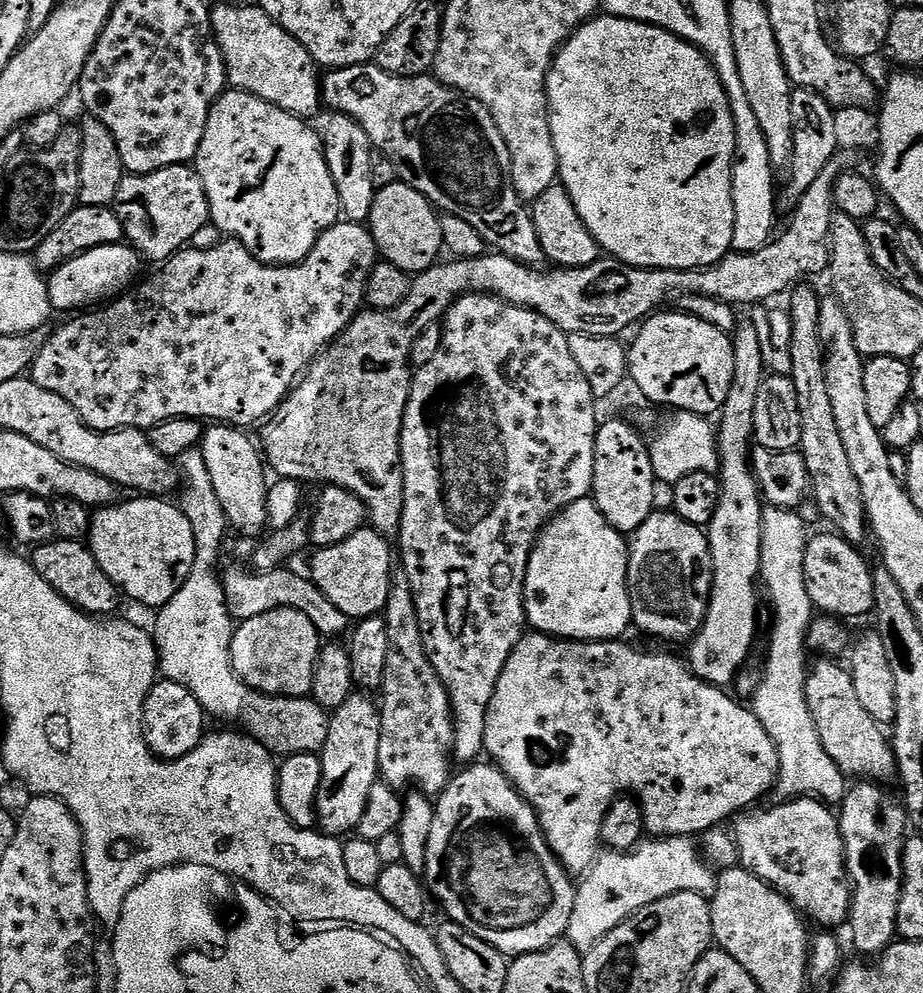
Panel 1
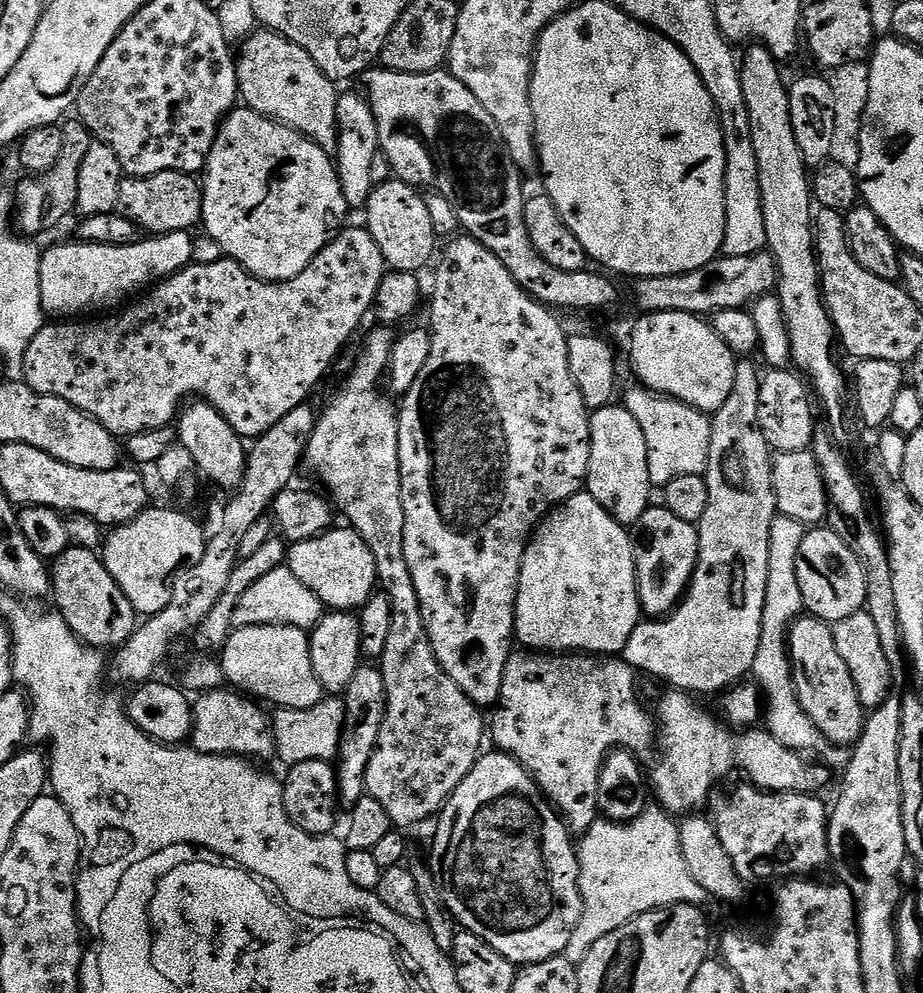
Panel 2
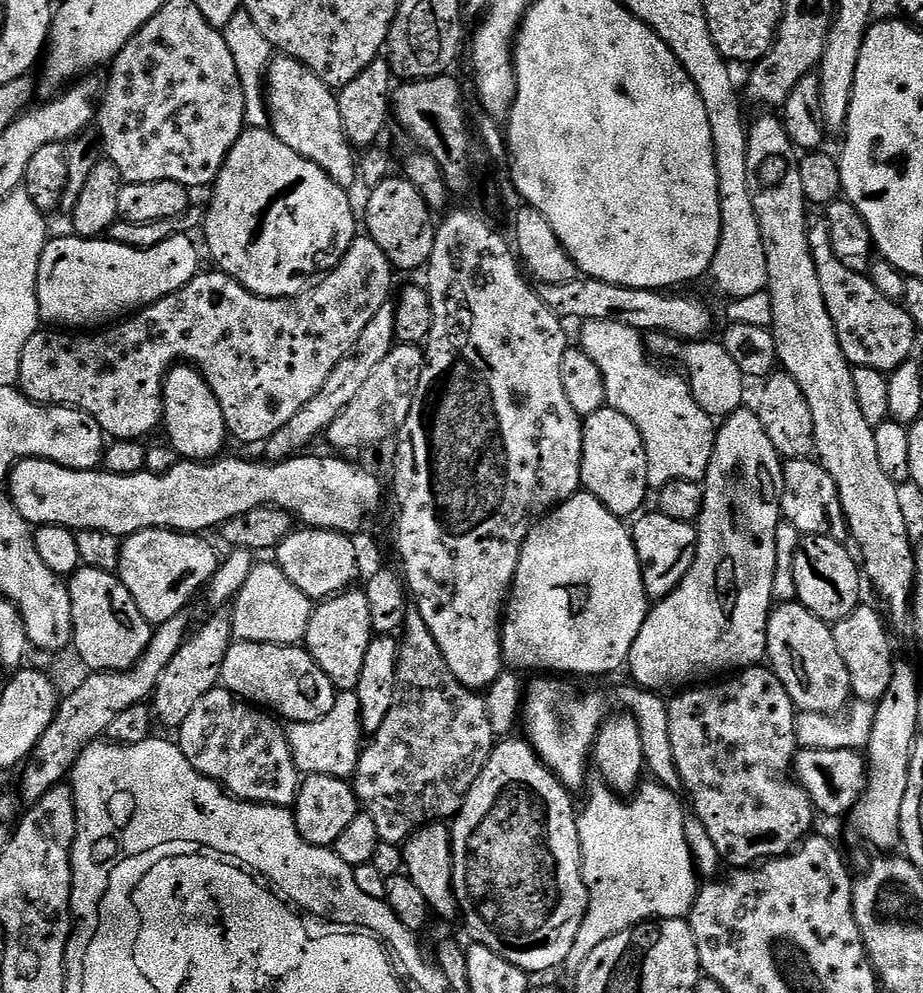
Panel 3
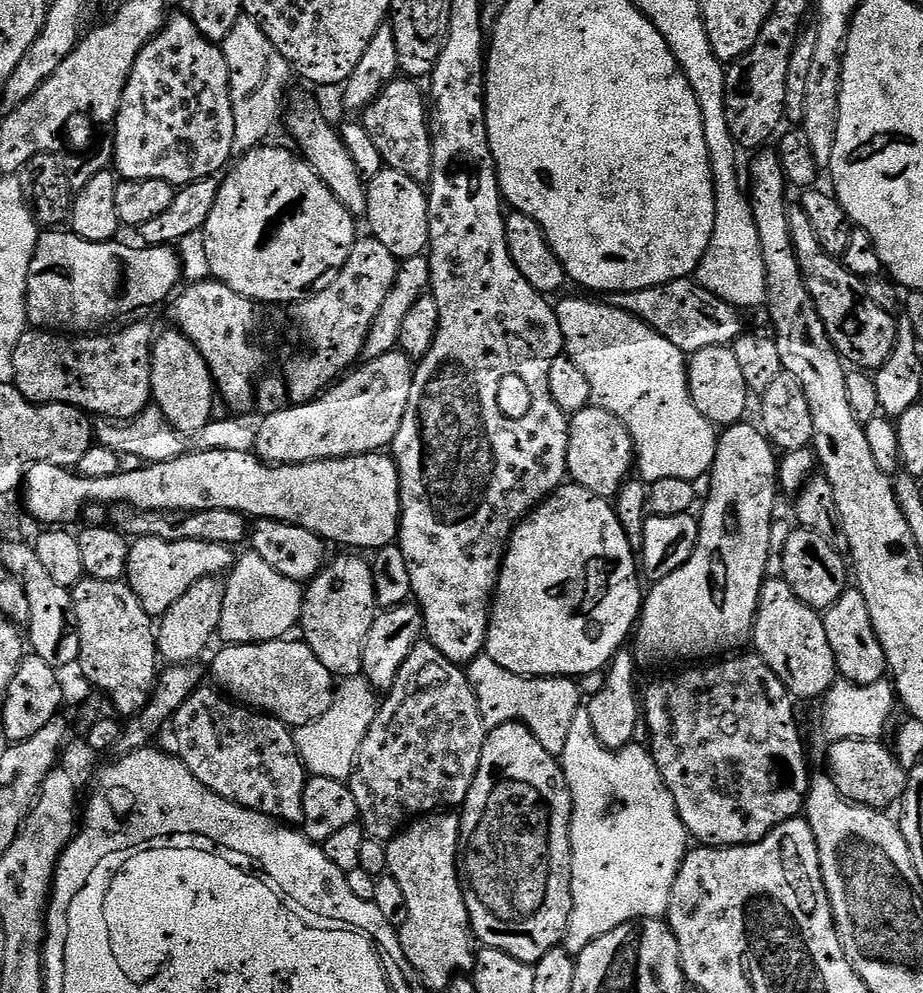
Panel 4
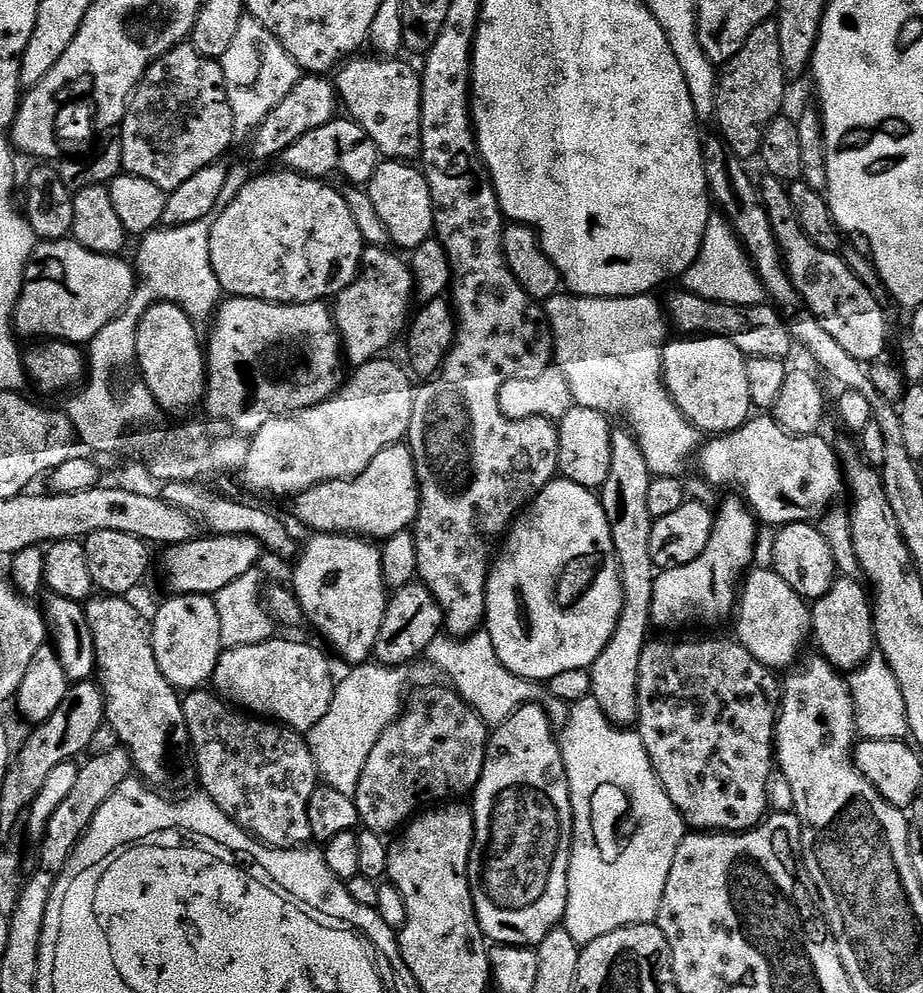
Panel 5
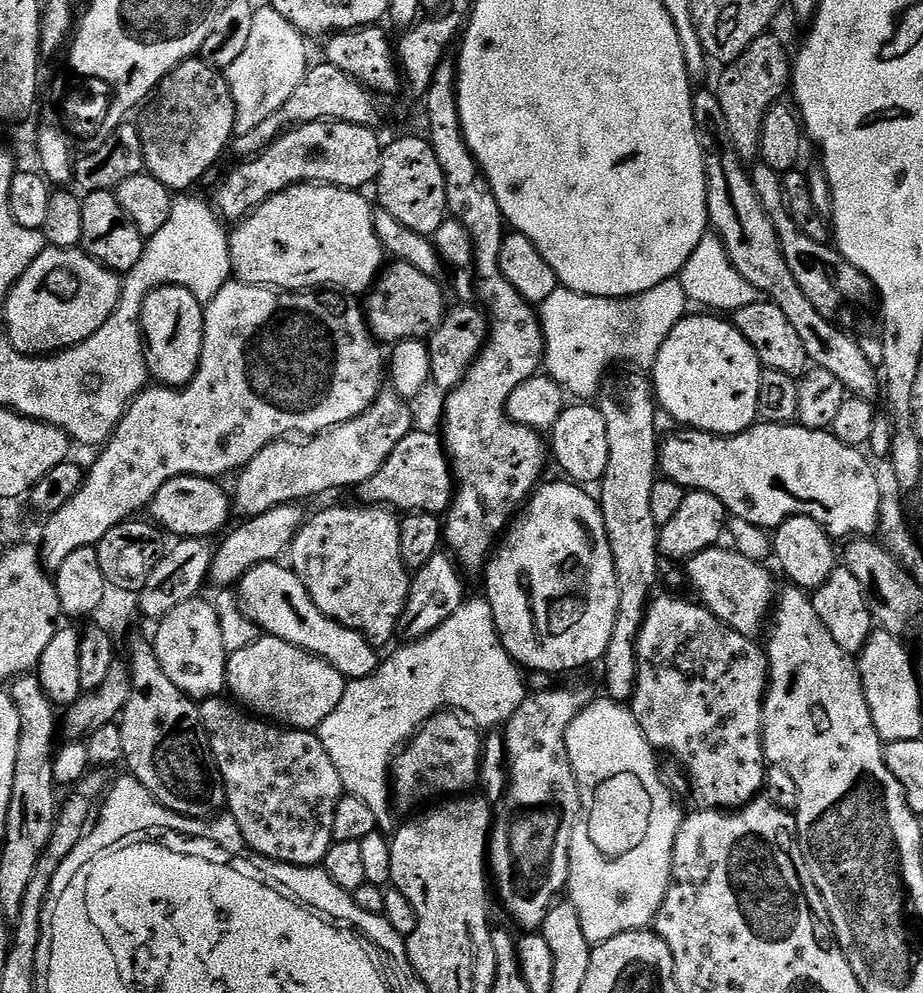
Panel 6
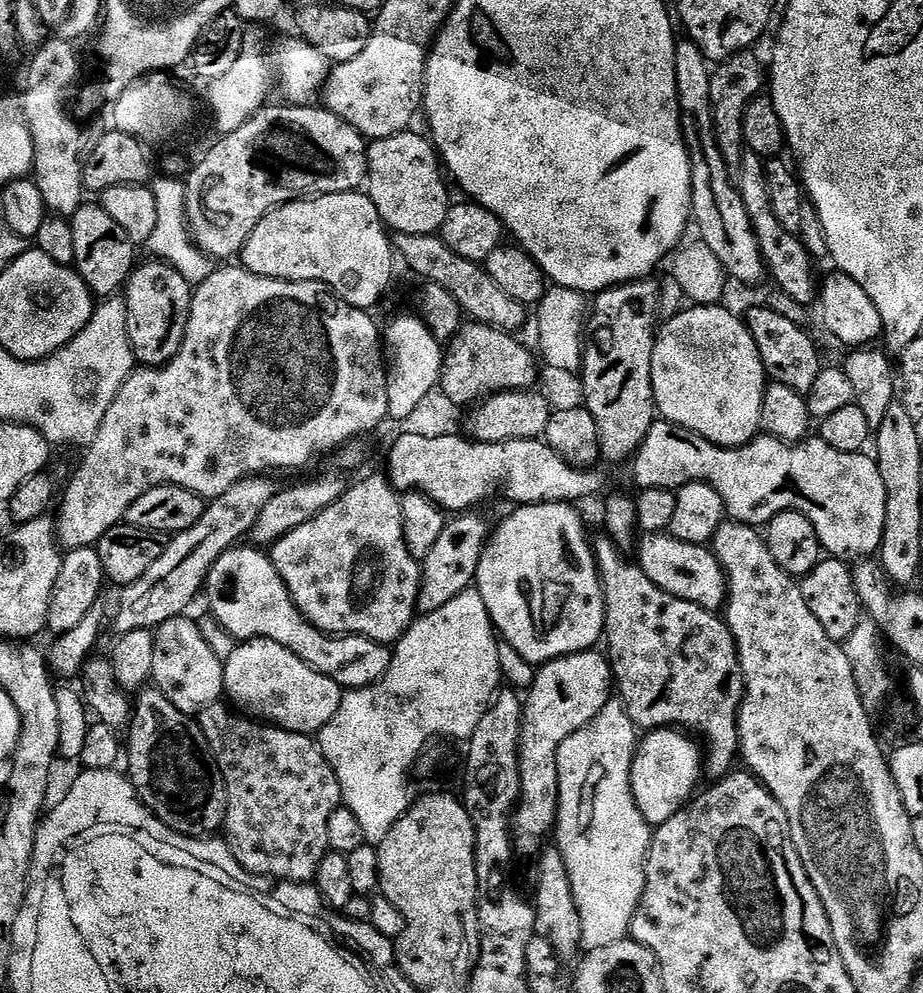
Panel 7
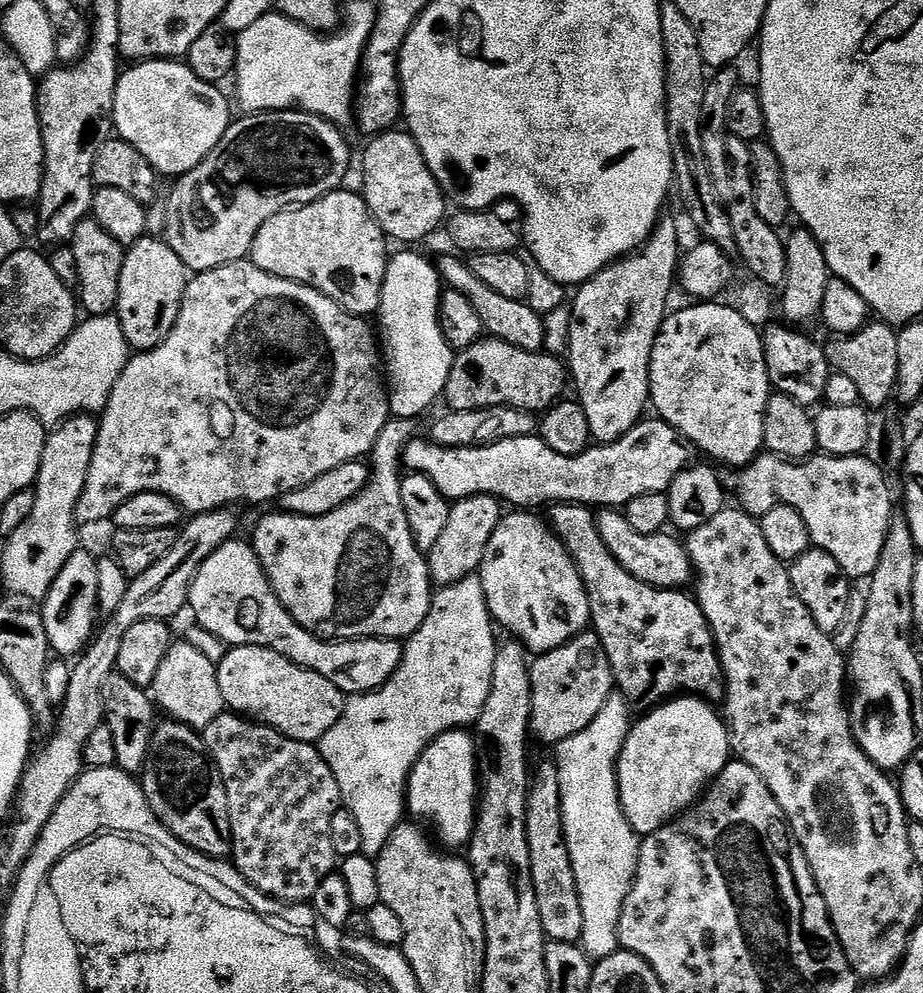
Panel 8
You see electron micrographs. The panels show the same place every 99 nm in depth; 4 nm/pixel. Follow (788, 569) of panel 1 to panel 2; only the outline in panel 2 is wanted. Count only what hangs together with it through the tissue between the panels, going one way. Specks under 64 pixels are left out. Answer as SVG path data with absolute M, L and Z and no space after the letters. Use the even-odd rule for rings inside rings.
M779 514L770 526L770 566L766 578L766 602L762 606L762 638L758 642L758 655L754 657L751 675L766 701L767 732L778 738L782 746L797 750L809 748L816 755L813 757L819 758L829 769L840 770L846 764L845 753L840 753L843 751L831 744L822 730L810 722L806 710L802 710L792 681L792 662L788 655L790 633L806 612L802 590L798 586L798 550L802 547L805 531L806 526L802 522Z

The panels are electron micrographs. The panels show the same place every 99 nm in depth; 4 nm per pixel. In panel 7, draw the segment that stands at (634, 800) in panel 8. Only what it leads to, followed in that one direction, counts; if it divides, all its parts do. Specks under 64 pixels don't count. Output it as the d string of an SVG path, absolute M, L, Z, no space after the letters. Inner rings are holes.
M653 728L645 736L637 743L632 759L632 793L642 818L650 826L659 826L693 799L696 783L702 777L702 756L684 737L687 735L675 728Z

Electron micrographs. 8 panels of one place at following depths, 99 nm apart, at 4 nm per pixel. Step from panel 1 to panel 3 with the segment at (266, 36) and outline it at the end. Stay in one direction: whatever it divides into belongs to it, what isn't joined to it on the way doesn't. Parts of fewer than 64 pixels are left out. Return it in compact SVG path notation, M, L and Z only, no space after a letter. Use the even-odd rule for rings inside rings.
M276 54L266 71L266 103L271 132L286 146L314 162L330 174L334 182L345 190L358 184L358 156L348 141L338 110L337 93L314 70L310 70L293 56Z

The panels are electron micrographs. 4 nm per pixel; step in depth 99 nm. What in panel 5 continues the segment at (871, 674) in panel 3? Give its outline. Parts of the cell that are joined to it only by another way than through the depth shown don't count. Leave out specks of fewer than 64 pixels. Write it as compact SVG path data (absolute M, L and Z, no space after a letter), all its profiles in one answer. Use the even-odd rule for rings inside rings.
M837 578L832 589L822 599L815 601L810 611L814 644L816 640L820 647L819 655L829 660L833 668L841 673L851 674L873 656L876 648L874 604L870 599L869 589L859 579Z

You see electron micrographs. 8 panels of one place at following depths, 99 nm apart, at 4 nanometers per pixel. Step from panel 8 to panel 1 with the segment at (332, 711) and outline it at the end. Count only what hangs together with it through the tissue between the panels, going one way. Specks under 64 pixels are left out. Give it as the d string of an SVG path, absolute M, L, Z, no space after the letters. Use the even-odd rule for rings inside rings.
M278 608L273 612L262 614L251 622L244 622L233 631L232 634L232 665L238 674L238 678L242 682L246 682L246 686L250 686L259 692L265 692L267 696L302 696L307 697L312 690L312 683L314 682L314 674L316 673L316 662L320 658L320 649L322 647L322 637L319 630L317 630L306 614L294 608Z

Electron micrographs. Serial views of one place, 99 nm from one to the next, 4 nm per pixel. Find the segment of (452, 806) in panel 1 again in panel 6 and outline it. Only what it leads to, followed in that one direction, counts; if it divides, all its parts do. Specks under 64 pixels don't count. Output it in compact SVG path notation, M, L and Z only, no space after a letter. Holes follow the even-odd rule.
M584 688L536 692L533 696L531 693L502 732L507 783L496 812L494 808L486 864L495 895L497 892L505 910L528 928L524 930L536 930L543 925L548 909L557 903L556 895L565 891L568 882L568 845L562 842L566 832L564 815L571 804L573 807L577 790L564 750L564 735L570 722L589 702L590 695Z

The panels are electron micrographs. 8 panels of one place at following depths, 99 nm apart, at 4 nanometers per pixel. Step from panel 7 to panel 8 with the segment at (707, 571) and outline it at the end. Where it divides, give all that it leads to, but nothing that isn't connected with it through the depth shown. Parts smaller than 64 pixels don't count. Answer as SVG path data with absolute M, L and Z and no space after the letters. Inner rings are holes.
M620 510L601 511L596 517L596 526L606 550L610 550L610 554L614 554L614 558L618 558L620 565L630 570L630 574L634 574L638 582L646 582L665 590L684 590L693 583L694 569L687 547L668 536L667 531L659 532L657 536L638 534L638 530L630 527L630 522L626 522L624 513Z

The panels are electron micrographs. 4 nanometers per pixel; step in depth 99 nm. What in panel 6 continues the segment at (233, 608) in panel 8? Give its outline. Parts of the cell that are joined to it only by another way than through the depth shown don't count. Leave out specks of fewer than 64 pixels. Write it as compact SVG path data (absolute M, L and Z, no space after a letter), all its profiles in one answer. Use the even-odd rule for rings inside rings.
M283 563L259 564L254 566L238 581L240 588L240 612L252 621L261 633L282 638L282 642L290 642L298 646L303 652L312 656L319 656L338 674L342 674L345 681L361 680L375 672L378 667L377 649L373 648L364 636L338 622L334 622L310 598L304 583L298 579L291 567Z

